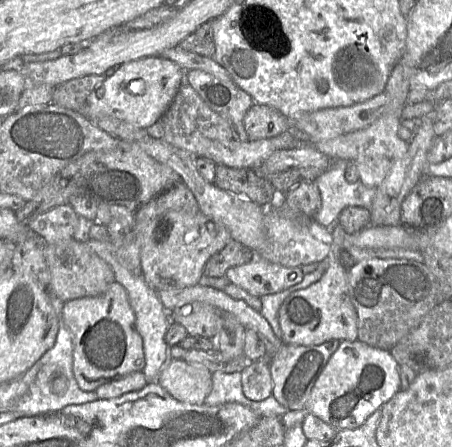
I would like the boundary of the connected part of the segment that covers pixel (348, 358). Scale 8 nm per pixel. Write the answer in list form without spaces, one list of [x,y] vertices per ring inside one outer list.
[[[359,340],[341,341],[318,376],[304,411],[315,415],[337,431],[351,430],[380,410],[400,389],[399,365],[389,350]]]

